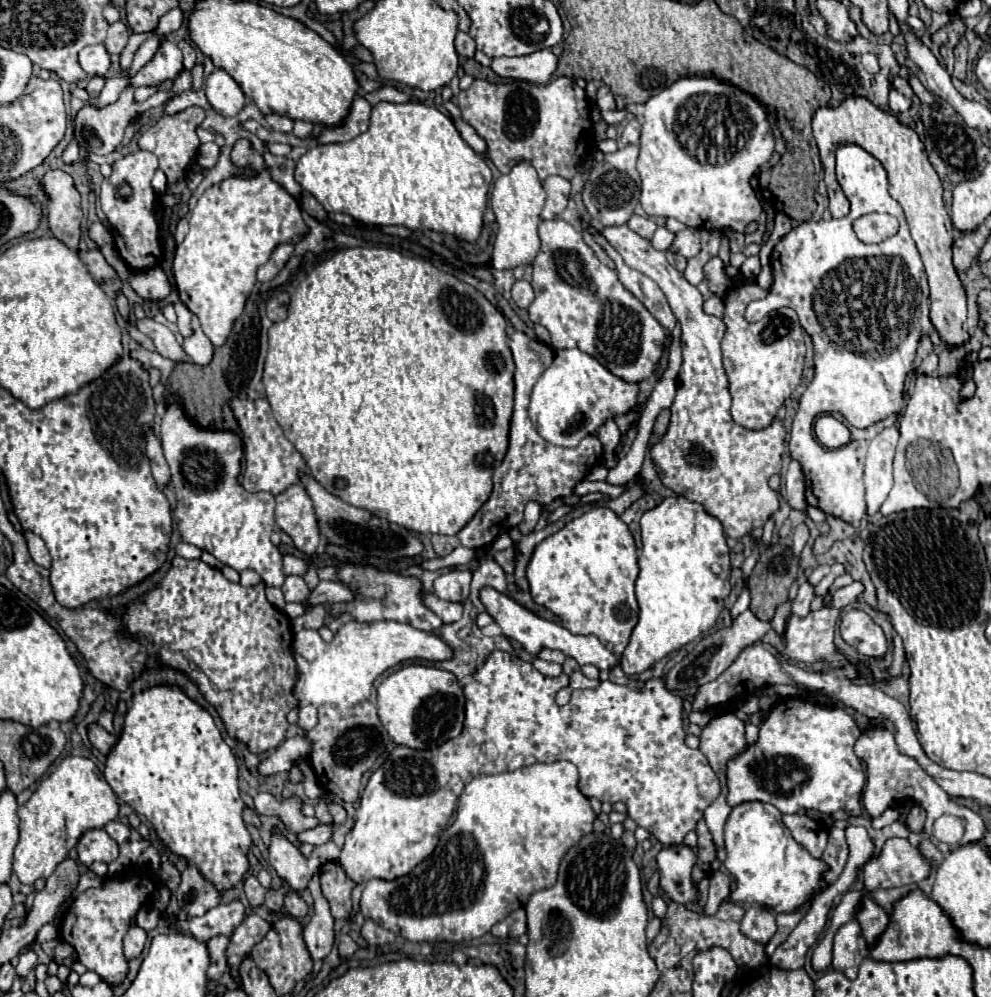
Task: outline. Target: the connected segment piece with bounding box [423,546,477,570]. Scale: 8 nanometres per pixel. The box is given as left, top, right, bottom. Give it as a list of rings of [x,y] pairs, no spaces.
[[[457,546],[449,556],[443,558],[435,558],[435,560],[425,560],[423,568],[425,570],[441,570],[441,568],[455,568],[455,566],[465,566],[471,560],[477,558],[477,550],[475,548],[465,548],[465,546]]]

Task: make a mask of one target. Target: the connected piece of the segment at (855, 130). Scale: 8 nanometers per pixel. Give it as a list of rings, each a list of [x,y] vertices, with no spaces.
[[[855,96],[855,98],[845,98],[839,106],[821,106],[817,108],[815,116],[813,116],[813,134],[815,134],[815,140],[817,140],[817,146],[819,146],[819,154],[821,154],[821,162],[823,164],[831,164],[829,168],[825,166],[825,184],[827,184],[827,194],[829,194],[829,212],[833,218],[841,218],[841,216],[847,216],[849,212],[849,200],[845,198],[845,194],[841,192],[841,186],[837,184],[837,178],[835,178],[835,148],[839,144],[845,144],[845,142],[855,142],[855,144],[861,144],[869,154],[877,156],[881,160],[881,164],[885,166],[887,174],[889,174],[889,194],[903,206],[905,210],[905,216],[909,220],[909,228],[911,228],[911,236],[919,248],[919,254],[921,254],[921,260],[925,264],[925,270],[927,270],[927,276],[929,276],[929,288],[931,288],[931,322],[933,326],[937,328],[941,340],[949,346],[955,346],[955,344],[963,344],[967,340],[967,332],[963,330],[963,322],[967,320],[967,304],[965,304],[965,290],[961,288],[961,282],[949,282],[947,280],[947,274],[951,272],[951,260],[947,258],[945,260],[945,238],[951,238],[951,232],[945,234],[945,230],[951,230],[951,228],[945,228],[945,226],[951,226],[951,218],[943,206],[943,186],[939,182],[939,176],[935,172],[935,168],[931,166],[931,162],[927,160],[927,152],[925,152],[925,146],[921,142],[921,138],[917,136],[917,132],[909,126],[903,126],[901,120],[891,114],[891,112],[885,112],[881,108],[877,108],[875,104],[871,104],[867,98],[863,96]]]

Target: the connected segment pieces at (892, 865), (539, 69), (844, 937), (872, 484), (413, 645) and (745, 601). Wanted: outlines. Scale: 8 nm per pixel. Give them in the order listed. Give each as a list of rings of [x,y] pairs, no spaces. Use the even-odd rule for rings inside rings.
[[[889,838],[877,858],[865,864],[867,890],[891,890],[929,876],[931,862],[907,838]]]
[[[545,48],[527,56],[495,58],[491,68],[501,78],[547,84],[551,80],[551,74],[557,70],[557,62],[559,58],[549,48]]]
[[[849,920],[837,930],[833,938],[833,968],[853,980],[857,978],[859,964],[863,958],[867,958],[867,954],[867,942],[857,920]]]
[[[889,426],[869,442],[865,460],[865,498],[869,514],[875,514],[881,508],[893,486],[893,456],[897,440],[897,426]]]
[[[351,620],[335,632],[325,652],[311,662],[309,672],[297,674],[297,680],[293,684],[293,696],[297,698],[299,708],[307,704],[313,706],[329,704],[335,708],[351,708],[369,698],[375,678],[383,674],[387,668],[413,658],[449,660],[449,656],[451,656],[449,646],[431,632],[421,632],[401,622],[361,624]]]
[[[743,590],[741,592],[741,596],[737,598],[737,602],[733,604],[733,608],[731,608],[731,618],[735,620],[741,612],[745,612],[749,608],[749,592],[747,590]]]

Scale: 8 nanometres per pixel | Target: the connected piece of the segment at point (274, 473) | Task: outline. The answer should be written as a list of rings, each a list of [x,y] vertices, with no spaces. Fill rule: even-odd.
[[[233,398],[231,400],[233,414],[243,430],[245,438],[245,472],[241,476],[241,484],[247,492],[271,492],[279,496],[289,486],[301,482],[301,472],[309,474],[309,468],[297,448],[285,438],[281,426],[275,422],[271,414],[271,406],[267,400],[257,400],[257,406],[249,400]]]

